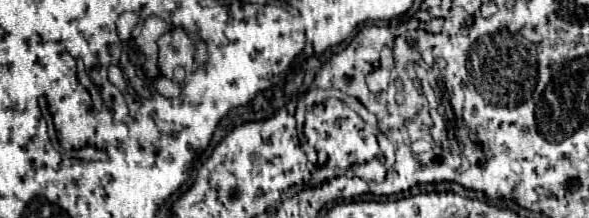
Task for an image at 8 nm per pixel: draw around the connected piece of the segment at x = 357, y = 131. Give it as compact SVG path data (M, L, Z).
M325 103L309 107L305 115L305 139L317 151L319 165L335 165L335 167L351 167L355 163L363 163L373 159L379 153L377 133L371 129L353 109L349 107L327 107Z

